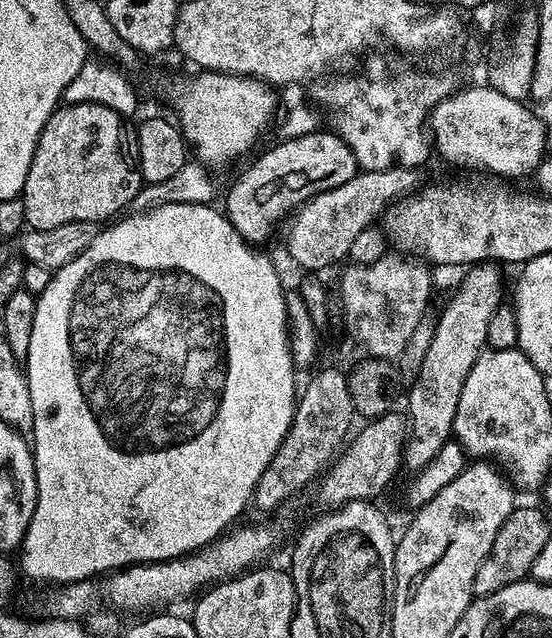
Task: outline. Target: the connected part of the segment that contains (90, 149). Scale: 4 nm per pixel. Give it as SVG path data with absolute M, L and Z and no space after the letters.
M71 103L58 106L53 112L39 137L35 157L31 157L31 169L27 169L27 181L19 196L25 206L25 222L32 230L56 229L59 225L67 225L67 221L91 221L101 225L120 216L120 211L132 204L143 180L130 156L129 159L125 156L125 147L121 144L121 123L122 116L107 109L107 105Z

